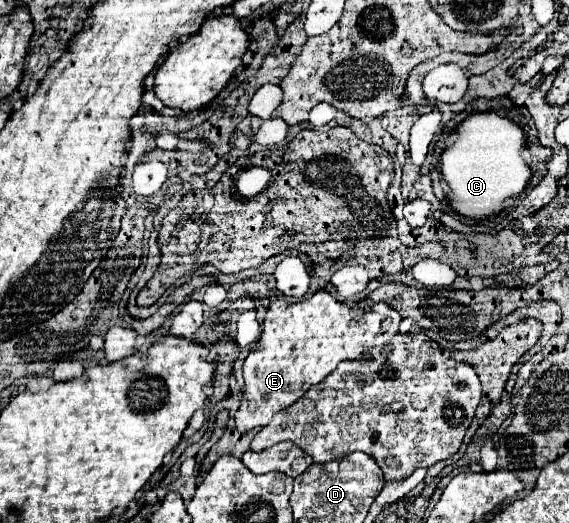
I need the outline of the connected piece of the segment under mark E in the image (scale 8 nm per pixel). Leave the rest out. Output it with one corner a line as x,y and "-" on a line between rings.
326,290
314,292
310,298
286,304
284,300
276,300
270,304
266,312
266,320
262,324
262,334
260,340
256,342
254,350
250,350
248,358
244,360
244,396
242,404
236,412
236,428
240,432
252,430
252,428
262,428
266,426
272,416
290,404
294,404
304,392
312,386
322,382
330,372
336,370
338,362
342,360
358,360
366,350
372,346
386,344
394,334
398,334
398,324
400,324
400,314
382,302
376,302
372,308
364,310
354,310
348,308
348,304
334,300

